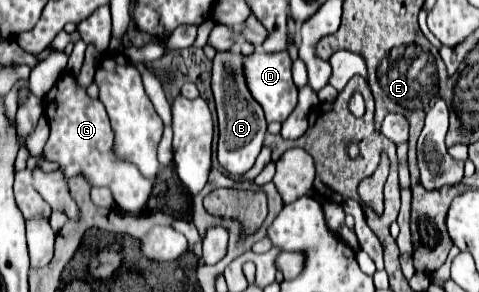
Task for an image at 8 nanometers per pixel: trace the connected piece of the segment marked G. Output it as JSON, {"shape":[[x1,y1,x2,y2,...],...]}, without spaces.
{"shape":[[62,74,54,88,44,98,44,114,50,122,50,138,44,146,46,160,52,160,60,166,78,164,82,174,92,186,108,186,112,196,124,212,138,214,150,200,154,182,144,178,140,170,130,162,120,162,112,154,112,140,114,132,108,122,108,114,100,100,90,100,86,90,78,88,74,76]]}

